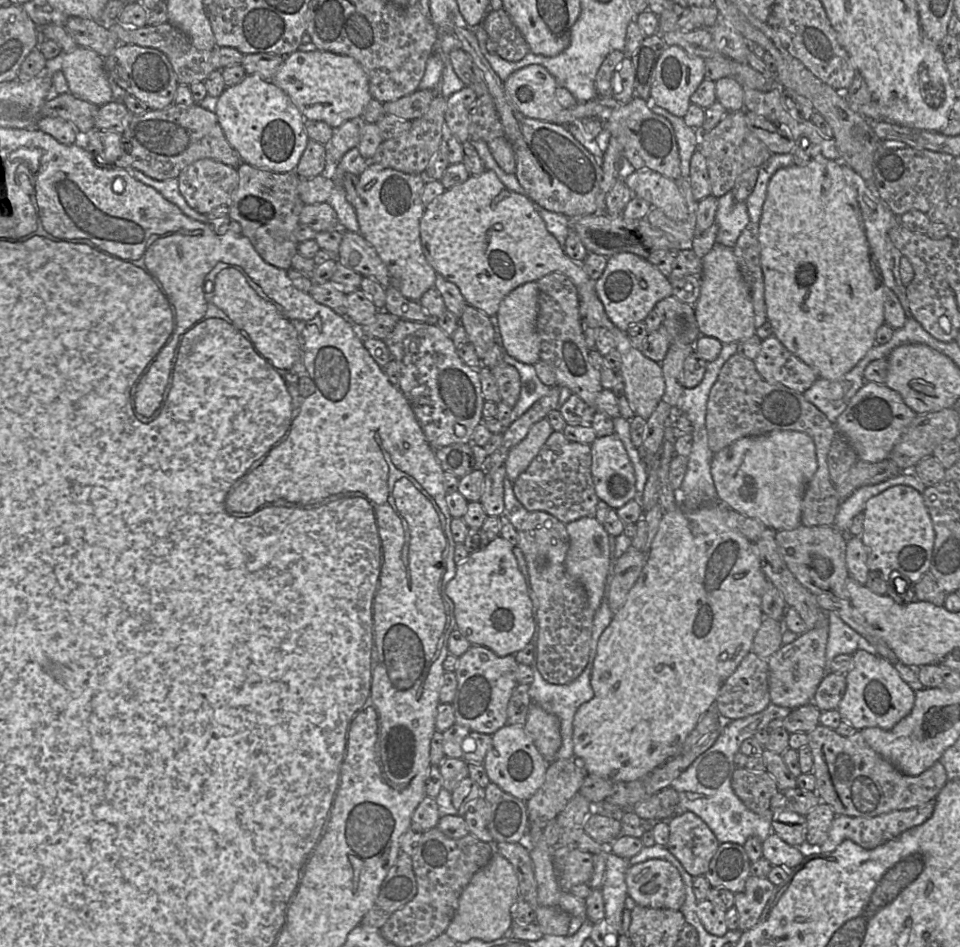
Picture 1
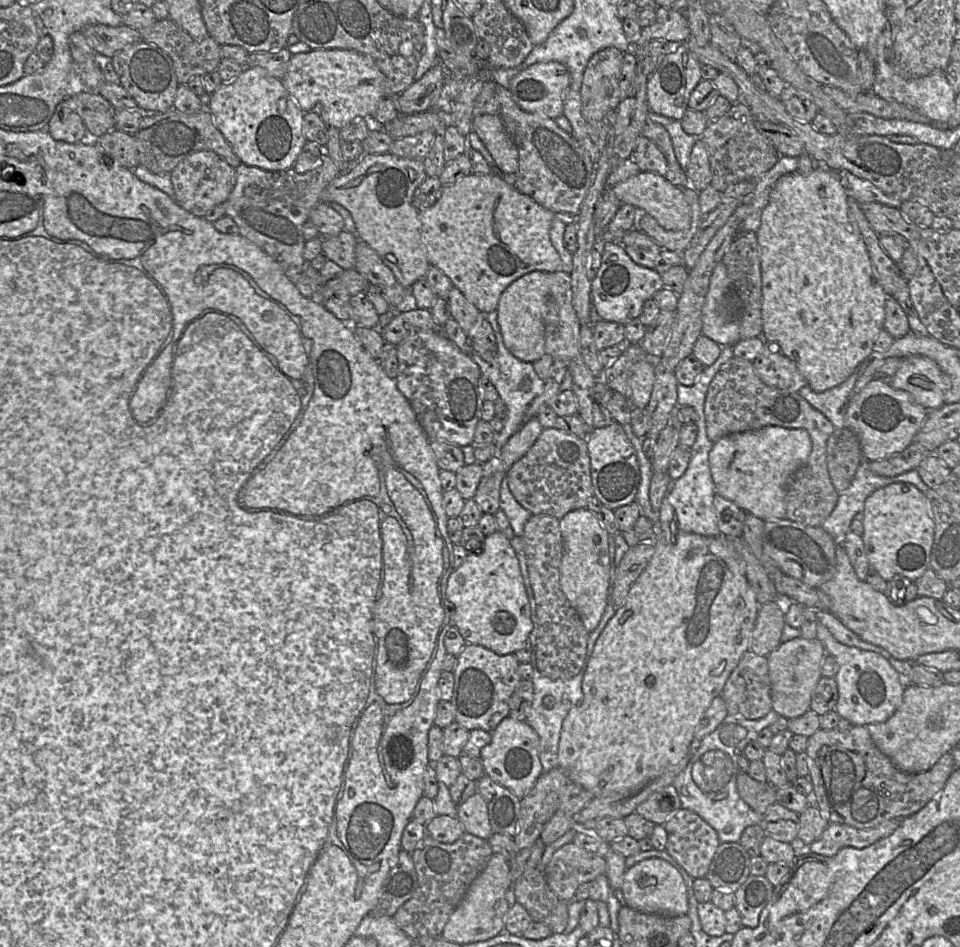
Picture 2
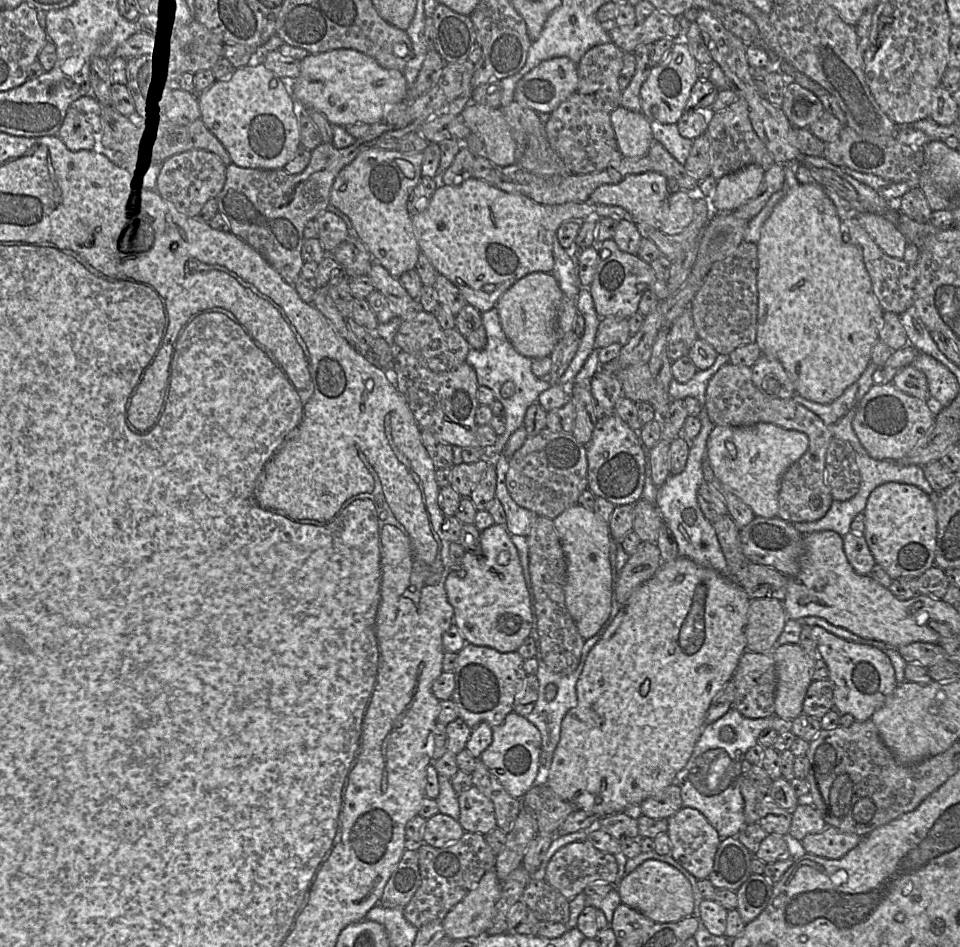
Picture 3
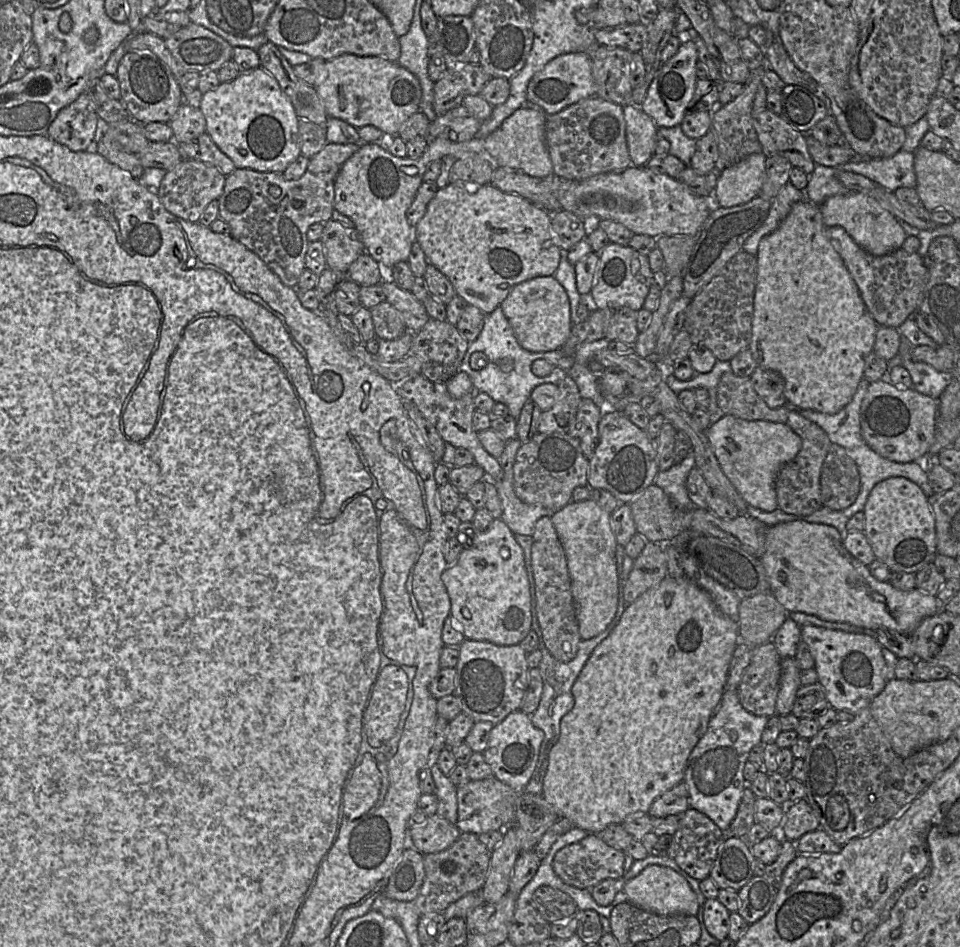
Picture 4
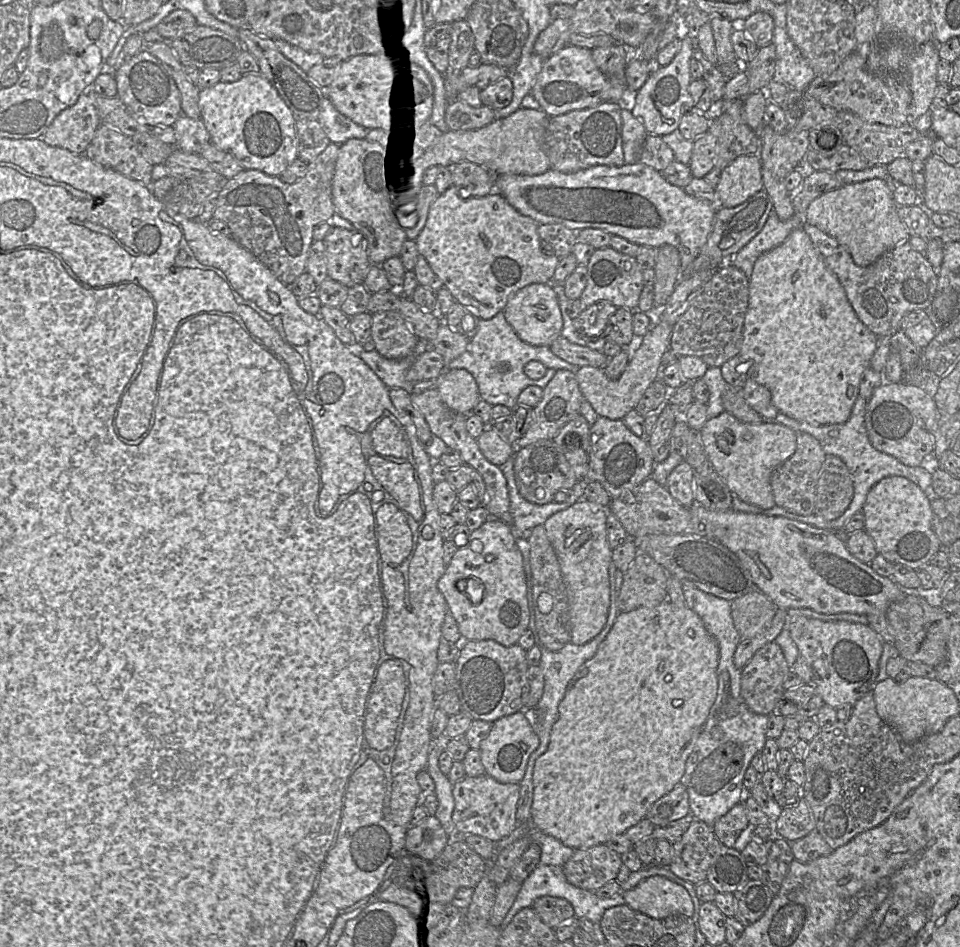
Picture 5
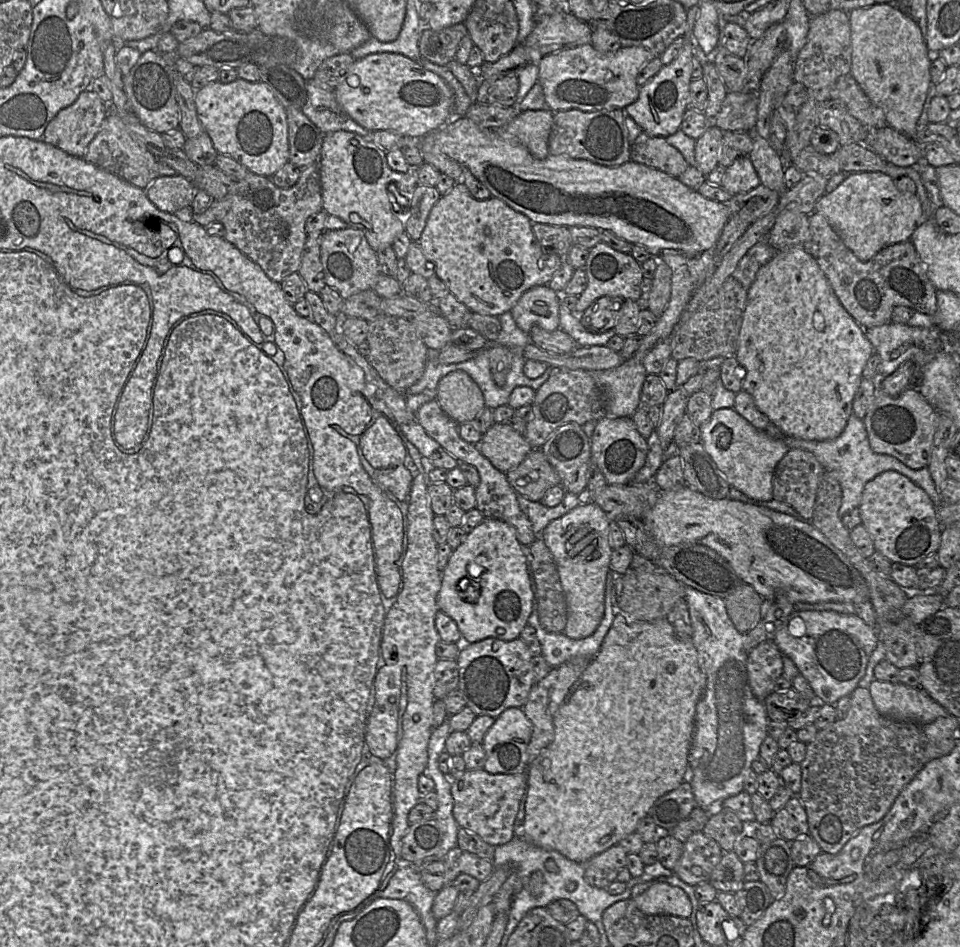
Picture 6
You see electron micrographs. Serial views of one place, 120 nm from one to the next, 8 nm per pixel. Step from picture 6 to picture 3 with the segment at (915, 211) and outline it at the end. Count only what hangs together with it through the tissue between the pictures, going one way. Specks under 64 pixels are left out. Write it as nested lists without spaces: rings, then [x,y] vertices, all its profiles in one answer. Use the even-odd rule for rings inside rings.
[[[855,213],[855,217],[888,256],[899,260],[903,259],[905,248],[909,242],[896,225],[875,213]]]

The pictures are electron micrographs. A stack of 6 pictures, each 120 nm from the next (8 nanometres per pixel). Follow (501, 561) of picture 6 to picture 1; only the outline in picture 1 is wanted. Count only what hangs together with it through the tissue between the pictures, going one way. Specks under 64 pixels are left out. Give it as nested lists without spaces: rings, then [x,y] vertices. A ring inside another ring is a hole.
[[[498,536],[478,552],[456,565],[455,576],[446,585],[454,606],[456,628],[471,643],[485,646],[496,655],[515,655],[530,643],[535,621],[525,579],[513,553],[513,545]]]

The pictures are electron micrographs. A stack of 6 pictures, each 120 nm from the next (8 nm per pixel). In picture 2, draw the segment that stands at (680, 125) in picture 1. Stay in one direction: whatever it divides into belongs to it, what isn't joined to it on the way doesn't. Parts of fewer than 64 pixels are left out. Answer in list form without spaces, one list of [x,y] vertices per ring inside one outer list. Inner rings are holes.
[[[651,111],[647,112],[646,122],[660,124],[668,131],[671,137],[675,157],[682,170],[685,172],[689,163],[691,150],[700,137],[687,134],[683,130],[680,120],[667,118]]]

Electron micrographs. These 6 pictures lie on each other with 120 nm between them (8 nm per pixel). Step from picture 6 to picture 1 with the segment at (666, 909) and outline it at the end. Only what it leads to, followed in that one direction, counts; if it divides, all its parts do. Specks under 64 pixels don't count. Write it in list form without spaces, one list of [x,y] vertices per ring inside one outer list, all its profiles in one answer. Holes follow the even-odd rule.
[[[650,859],[629,866],[626,885],[628,896],[644,907],[680,910],[686,899],[679,871],[662,859]]]

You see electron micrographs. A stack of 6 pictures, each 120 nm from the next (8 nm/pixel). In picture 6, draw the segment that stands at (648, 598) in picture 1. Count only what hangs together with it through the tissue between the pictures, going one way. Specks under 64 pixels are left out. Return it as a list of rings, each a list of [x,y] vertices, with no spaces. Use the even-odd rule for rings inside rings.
[[[616,613],[600,650],[591,659],[580,678],[572,685],[554,717],[554,735],[551,743],[531,762],[527,769],[525,798],[524,838],[546,850],[555,850],[566,858],[584,863],[621,839],[636,831],[641,819],[648,815],[656,800],[675,790],[688,777],[689,752],[695,728],[696,705],[706,687],[706,674],[700,668],[698,652],[692,641],[679,641],[673,625],[667,618],[655,621],[631,621]]]

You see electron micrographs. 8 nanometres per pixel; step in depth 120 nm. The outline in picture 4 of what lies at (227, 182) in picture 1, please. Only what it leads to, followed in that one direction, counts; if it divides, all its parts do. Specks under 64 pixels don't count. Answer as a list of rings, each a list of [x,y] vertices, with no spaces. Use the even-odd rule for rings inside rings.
[[[182,160],[173,169],[166,171],[157,196],[171,214],[186,221],[199,222],[207,204],[211,201],[218,201],[225,179],[226,177],[213,165],[198,160]]]

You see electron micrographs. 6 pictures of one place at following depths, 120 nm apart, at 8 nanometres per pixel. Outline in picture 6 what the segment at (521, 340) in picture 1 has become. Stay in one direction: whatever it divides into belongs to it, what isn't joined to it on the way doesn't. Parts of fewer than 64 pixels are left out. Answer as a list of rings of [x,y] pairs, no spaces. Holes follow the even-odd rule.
[[[546,285],[524,292],[510,312],[516,325],[527,334],[533,327],[549,332],[559,329],[558,293]]]

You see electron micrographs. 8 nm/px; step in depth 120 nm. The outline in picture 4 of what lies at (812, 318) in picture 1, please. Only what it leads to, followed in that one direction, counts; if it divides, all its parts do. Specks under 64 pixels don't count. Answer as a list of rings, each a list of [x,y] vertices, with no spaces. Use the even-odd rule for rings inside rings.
[[[804,199],[796,202],[786,218],[770,234],[764,236],[759,243],[756,267],[756,286],[754,292],[751,340],[748,349],[751,351],[757,367],[779,373],[785,381],[784,396],[786,400],[800,407],[824,414],[836,414],[853,398],[860,381],[864,377],[866,358],[874,349],[876,333],[879,325],[867,309],[859,288],[845,266],[843,259],[833,248],[826,236],[827,227],[823,223],[819,205]]]

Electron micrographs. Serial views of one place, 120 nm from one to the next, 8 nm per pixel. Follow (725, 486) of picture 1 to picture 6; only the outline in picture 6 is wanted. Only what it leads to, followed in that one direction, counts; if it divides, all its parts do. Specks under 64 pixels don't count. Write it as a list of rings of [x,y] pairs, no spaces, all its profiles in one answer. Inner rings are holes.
[[[734,409],[713,411],[711,417],[700,425],[700,442],[729,485],[757,501],[773,499],[772,478],[778,462],[790,450],[782,441],[773,439],[765,431],[758,430]]]

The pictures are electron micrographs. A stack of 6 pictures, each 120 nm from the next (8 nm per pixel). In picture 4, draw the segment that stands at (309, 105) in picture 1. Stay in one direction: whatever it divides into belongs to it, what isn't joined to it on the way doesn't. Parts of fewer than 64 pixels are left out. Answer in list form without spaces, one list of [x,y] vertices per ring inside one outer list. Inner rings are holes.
[[[342,54],[327,60],[322,81],[313,86],[329,117],[343,120],[356,129],[366,125],[374,126],[380,129],[386,137],[396,136],[401,126],[420,110],[422,90],[417,77],[398,62],[391,62],[381,57]]]

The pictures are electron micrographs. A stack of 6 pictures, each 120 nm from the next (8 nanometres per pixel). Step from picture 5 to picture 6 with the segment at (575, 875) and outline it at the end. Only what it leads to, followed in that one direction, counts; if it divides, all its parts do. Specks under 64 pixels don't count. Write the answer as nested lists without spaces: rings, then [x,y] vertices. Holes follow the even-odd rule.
[[[619,844],[613,845],[605,851],[594,855],[583,863],[584,877],[586,881],[597,888],[607,888],[615,881],[619,870],[626,866],[626,850]]]

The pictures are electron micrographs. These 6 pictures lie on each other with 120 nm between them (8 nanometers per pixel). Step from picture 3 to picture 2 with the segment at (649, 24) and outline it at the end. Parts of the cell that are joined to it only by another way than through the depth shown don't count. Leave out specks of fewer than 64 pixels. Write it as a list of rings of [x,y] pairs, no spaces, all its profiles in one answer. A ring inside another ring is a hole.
[[[656,7],[655,22],[641,29],[632,46],[641,46],[655,39],[685,43],[690,37],[688,21],[678,11]]]

